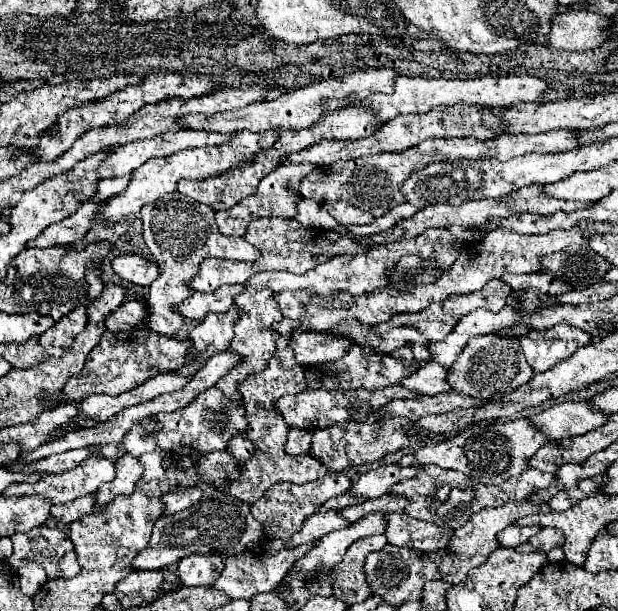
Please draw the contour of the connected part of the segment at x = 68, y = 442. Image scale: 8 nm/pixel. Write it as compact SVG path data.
M141 404L141 406L133 406L133 408L127 408L125 412L119 412L117 416L109 418L107 422L95 426L95 428L85 428L85 430L75 430L75 432L67 432L65 436L59 436L57 440L45 444L45 446L39 446L35 450L29 450L29 452L21 452L19 460L23 464L31 464L35 460L41 460L41 458L47 458L51 454L61 454L61 452L67 452L67 450L75 450L75 448L85 448L85 446L91 446L91 444L109 444L109 442L121 442L125 432L129 432L129 428L151 416L149 414L149 406L147 404Z

